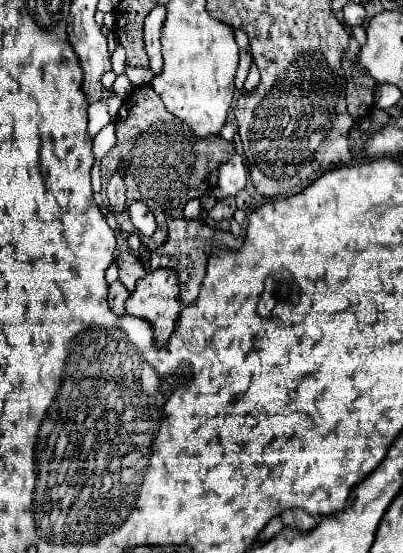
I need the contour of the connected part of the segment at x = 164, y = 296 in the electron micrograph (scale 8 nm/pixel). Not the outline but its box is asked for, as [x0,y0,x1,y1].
[125,271,181,347]

